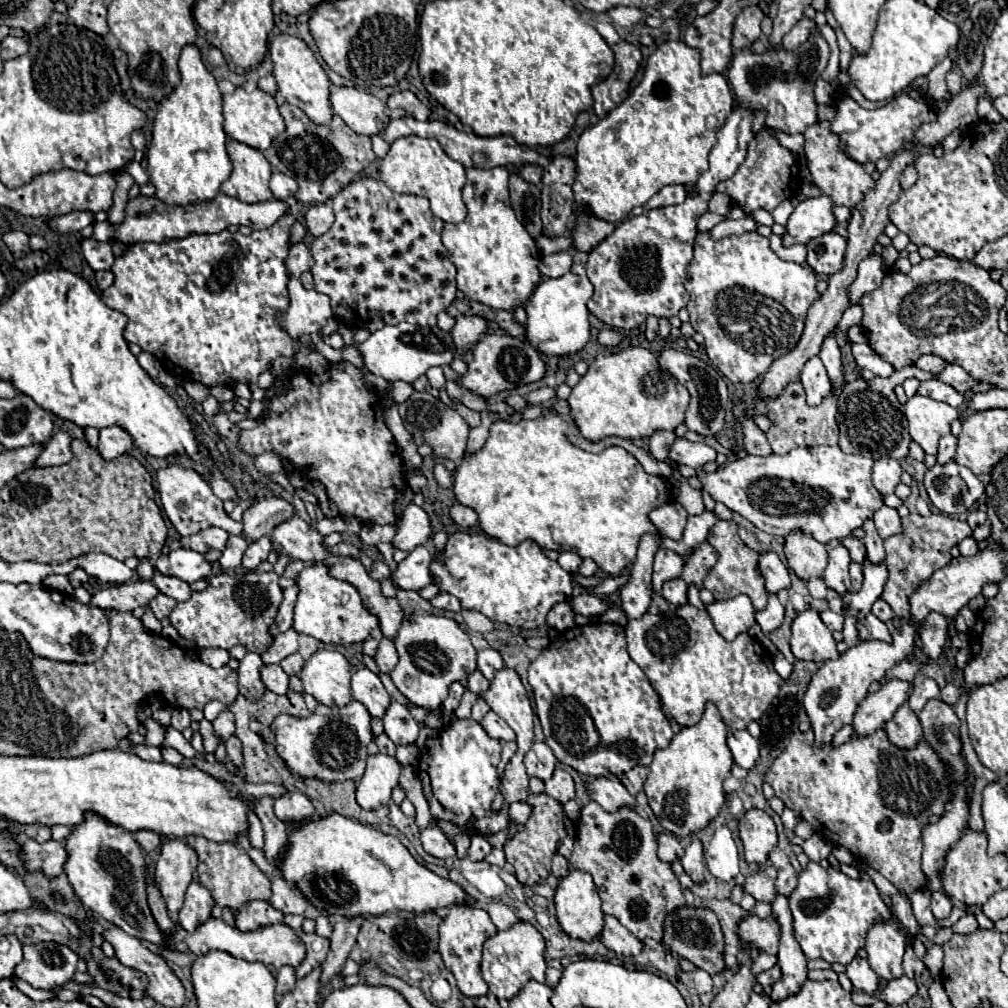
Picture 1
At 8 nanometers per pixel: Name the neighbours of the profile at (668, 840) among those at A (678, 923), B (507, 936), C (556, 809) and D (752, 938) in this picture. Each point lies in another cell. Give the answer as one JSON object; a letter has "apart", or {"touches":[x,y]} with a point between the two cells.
{"A":"apart","B":"apart","C":"apart","D":"apart"}

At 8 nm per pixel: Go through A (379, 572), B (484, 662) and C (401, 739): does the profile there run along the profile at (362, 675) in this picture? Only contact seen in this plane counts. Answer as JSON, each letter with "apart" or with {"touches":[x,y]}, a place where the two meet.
{"A":"apart","B":"apart","C":{"touches":[387,708]}}

